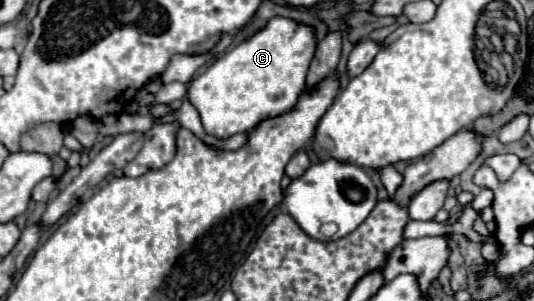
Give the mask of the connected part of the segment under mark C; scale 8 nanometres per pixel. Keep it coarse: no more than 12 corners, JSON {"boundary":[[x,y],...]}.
{"boundary":[[272,18],[196,76],[218,138],[288,112],[316,30]]}

